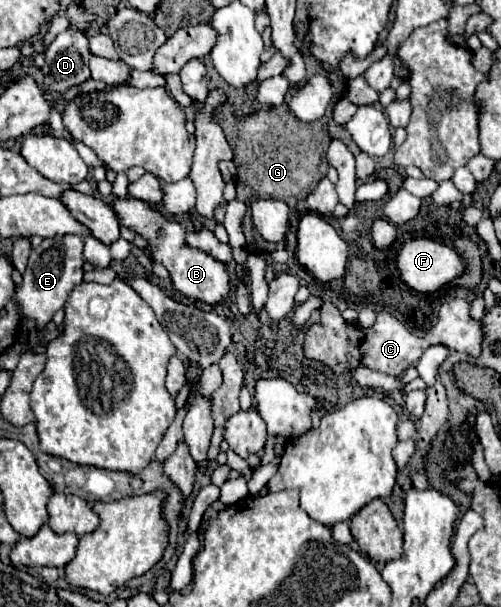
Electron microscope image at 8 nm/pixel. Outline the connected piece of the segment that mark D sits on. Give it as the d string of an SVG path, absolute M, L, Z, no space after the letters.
M67 28L61 32L45 52L43 86L49 92L63 94L71 86L83 84L89 74L89 42L81 30Z

